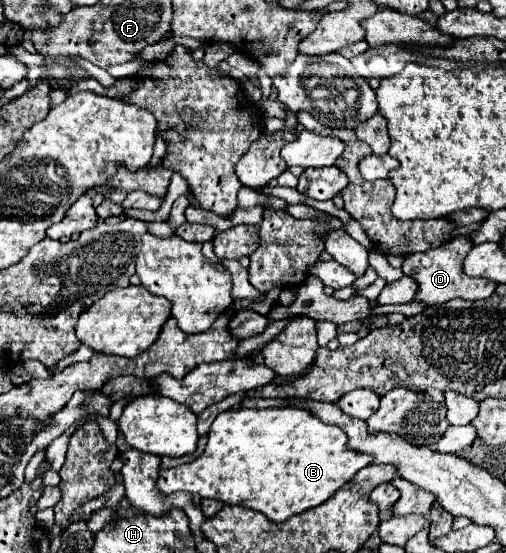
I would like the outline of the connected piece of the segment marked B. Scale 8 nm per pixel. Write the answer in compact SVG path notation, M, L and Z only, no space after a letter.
M279 407L279 409L239 409L225 411L213 421L209 431L209 441L201 457L191 463L165 469L157 481L157 487L169 495L177 491L187 491L199 497L209 497L223 501L225 505L241 505L263 513L269 521L281 523L293 515L313 509L325 503L337 489L349 483L357 471L371 465L375 457L365 453L355 453L347 449L347 435L339 427L331 427L319 421L313 413L299 407Z

